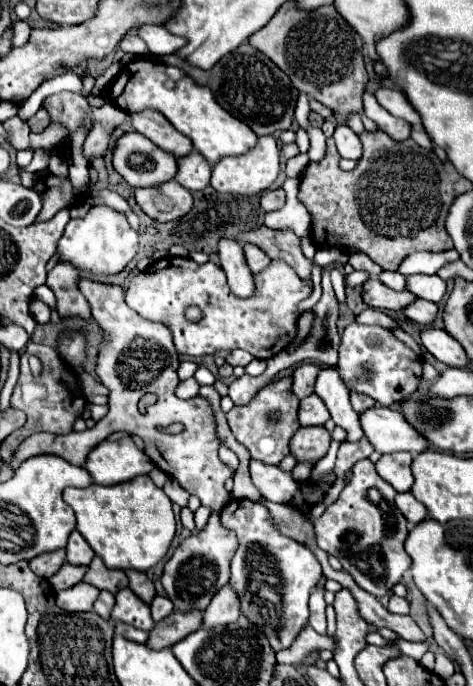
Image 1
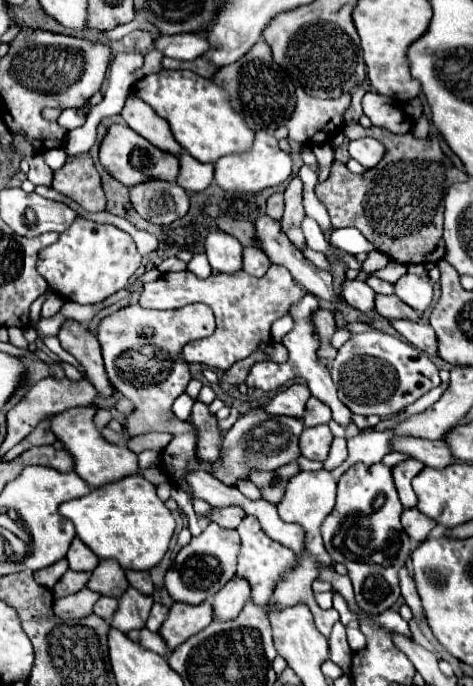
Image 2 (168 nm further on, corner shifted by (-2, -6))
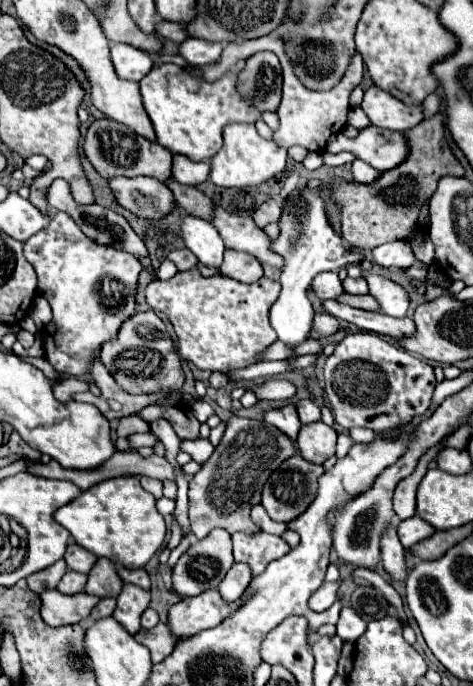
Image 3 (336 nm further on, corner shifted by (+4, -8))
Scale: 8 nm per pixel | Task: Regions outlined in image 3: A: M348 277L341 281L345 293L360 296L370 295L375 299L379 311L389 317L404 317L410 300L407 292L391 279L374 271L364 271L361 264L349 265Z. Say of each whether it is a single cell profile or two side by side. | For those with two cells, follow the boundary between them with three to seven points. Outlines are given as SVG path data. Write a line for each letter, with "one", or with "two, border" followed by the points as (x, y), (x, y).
A: two, border (348, 276), (361, 277), (367, 285), (367, 293)

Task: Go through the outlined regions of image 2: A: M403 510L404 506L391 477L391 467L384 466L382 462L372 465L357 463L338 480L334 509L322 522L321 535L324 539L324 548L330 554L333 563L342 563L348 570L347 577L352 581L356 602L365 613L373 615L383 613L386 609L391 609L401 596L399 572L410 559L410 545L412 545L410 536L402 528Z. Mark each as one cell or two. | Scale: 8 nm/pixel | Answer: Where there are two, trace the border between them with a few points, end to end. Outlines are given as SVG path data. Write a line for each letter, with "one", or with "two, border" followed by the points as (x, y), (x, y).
A: one

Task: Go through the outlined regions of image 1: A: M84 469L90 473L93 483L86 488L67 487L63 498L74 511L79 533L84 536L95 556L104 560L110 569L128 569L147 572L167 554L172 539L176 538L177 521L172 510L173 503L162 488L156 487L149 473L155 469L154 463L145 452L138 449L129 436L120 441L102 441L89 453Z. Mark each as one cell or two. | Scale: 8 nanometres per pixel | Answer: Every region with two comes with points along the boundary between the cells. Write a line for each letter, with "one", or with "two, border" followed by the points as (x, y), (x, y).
A: two, border (148, 475), (139, 474), (129, 480), (108, 485), (93, 483)

